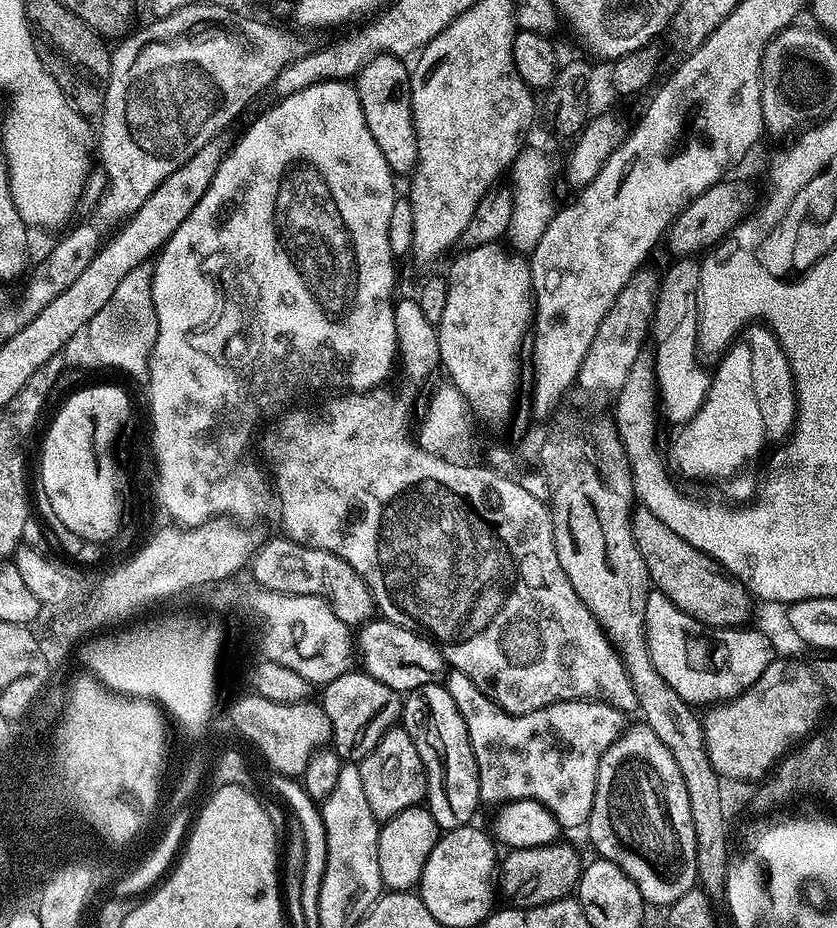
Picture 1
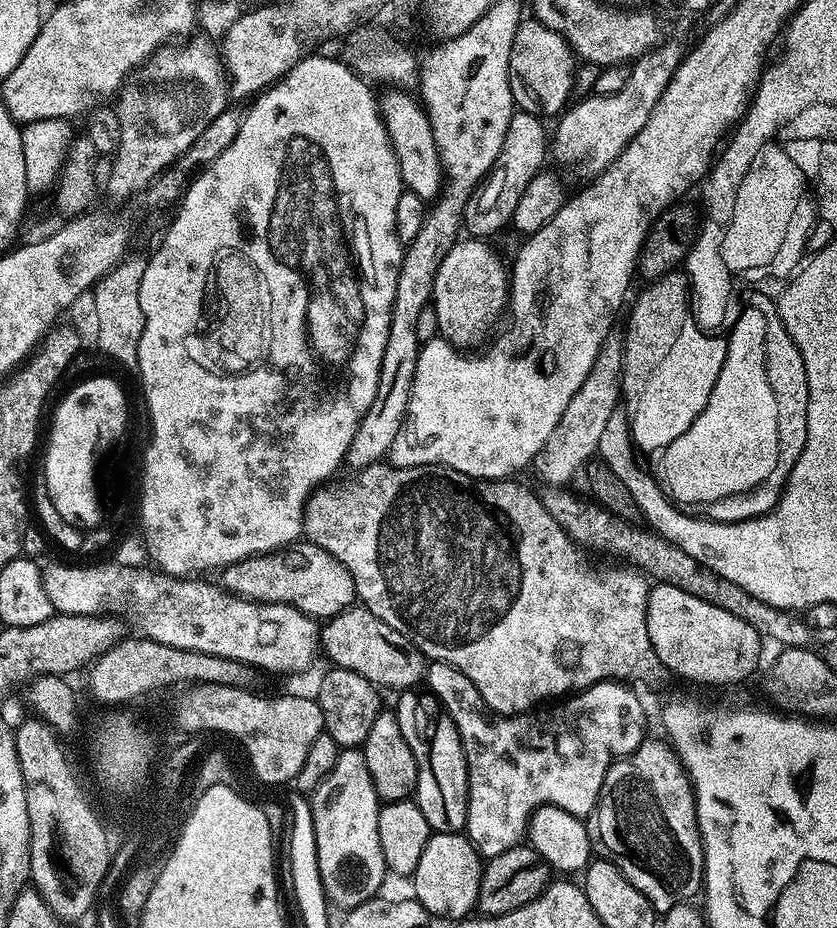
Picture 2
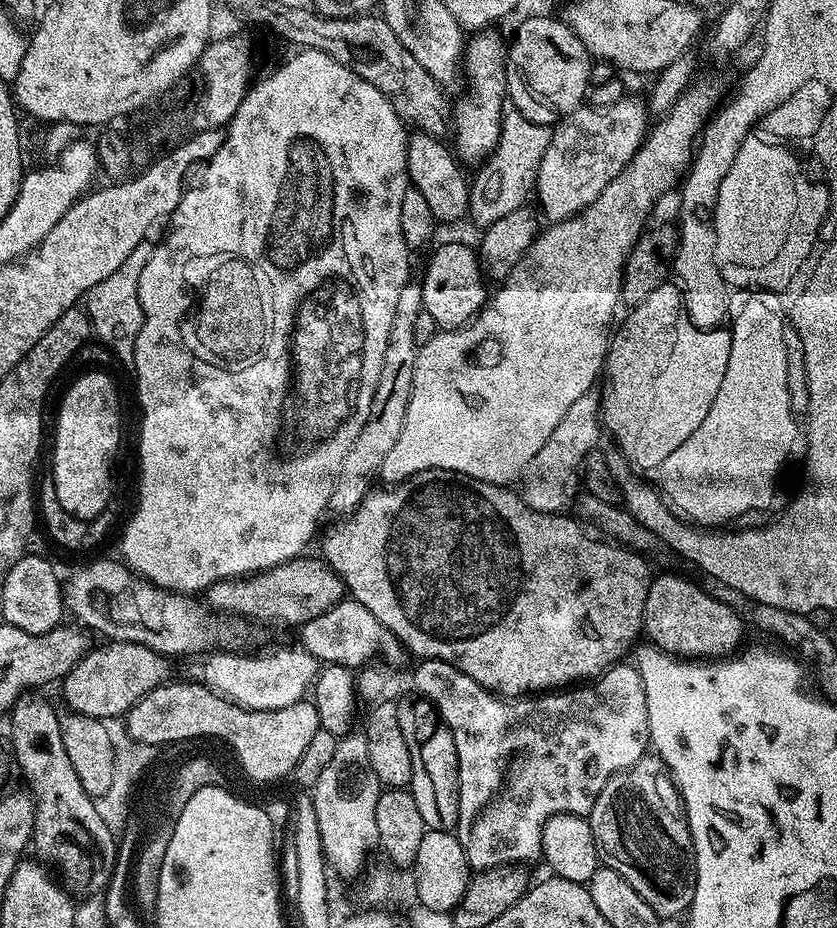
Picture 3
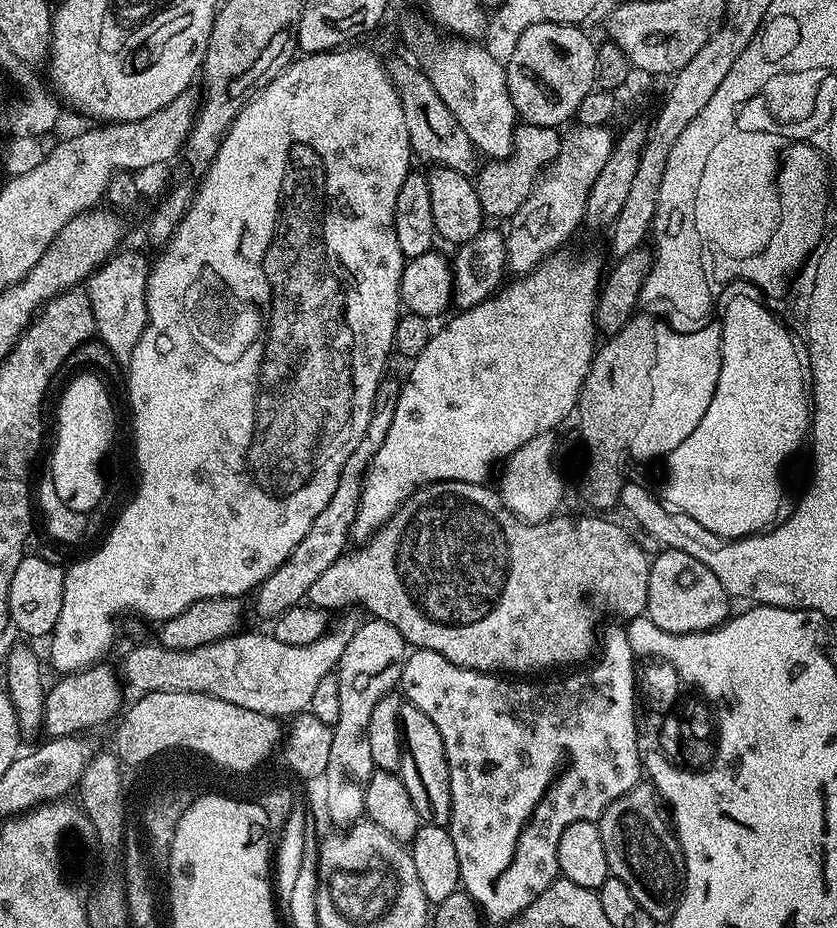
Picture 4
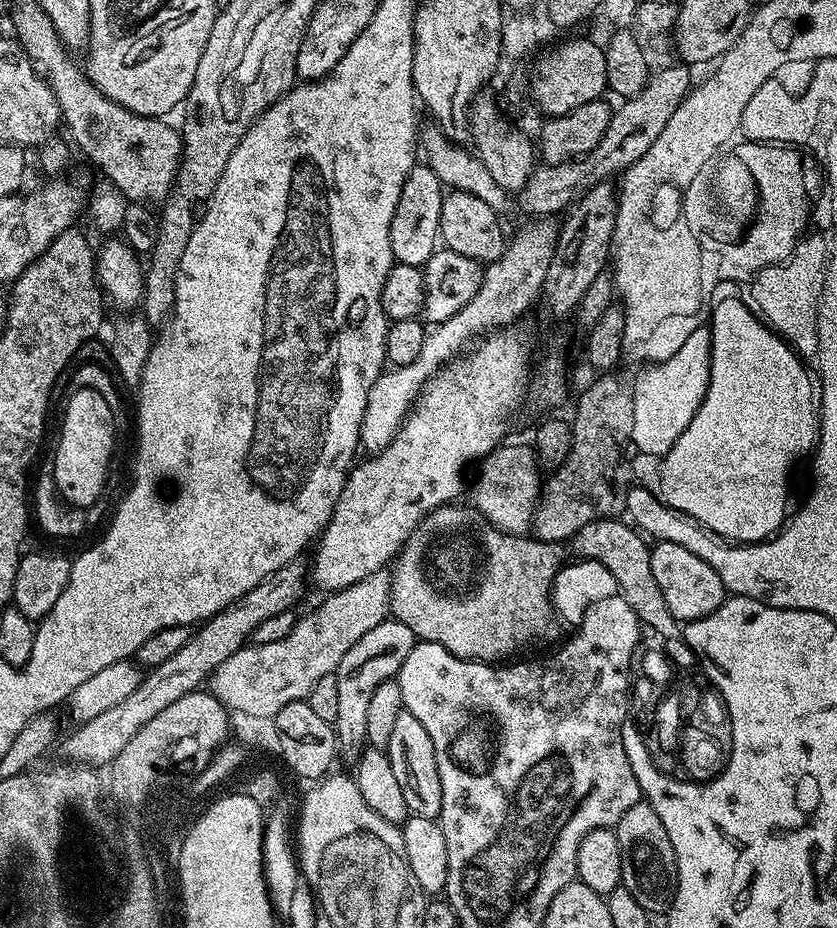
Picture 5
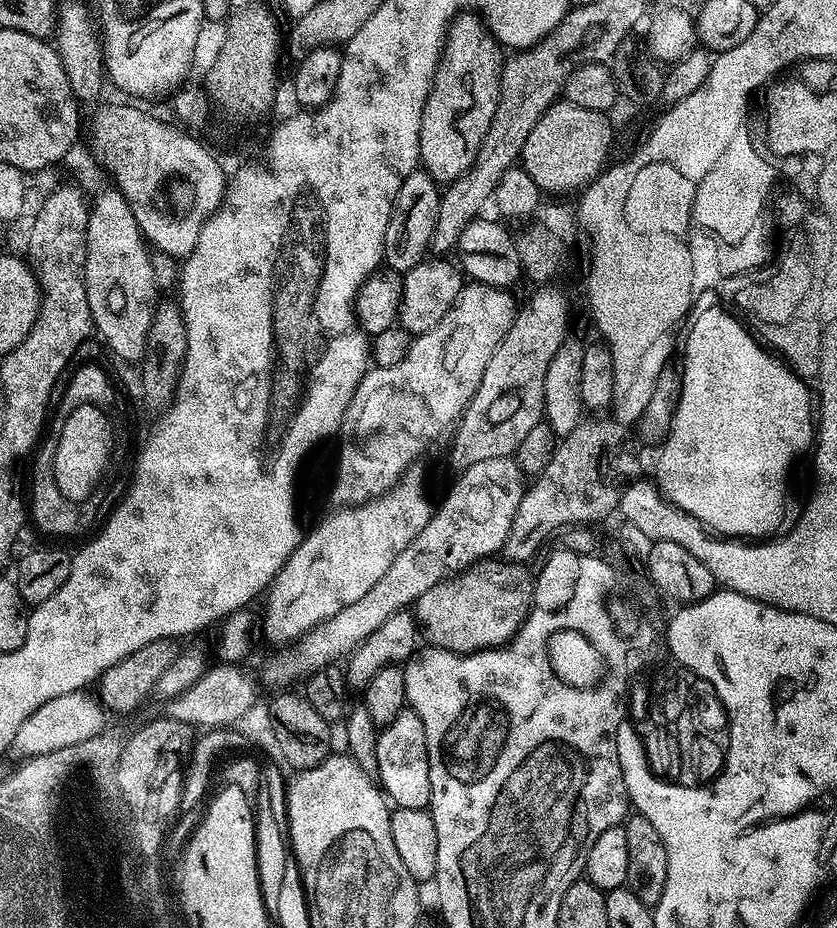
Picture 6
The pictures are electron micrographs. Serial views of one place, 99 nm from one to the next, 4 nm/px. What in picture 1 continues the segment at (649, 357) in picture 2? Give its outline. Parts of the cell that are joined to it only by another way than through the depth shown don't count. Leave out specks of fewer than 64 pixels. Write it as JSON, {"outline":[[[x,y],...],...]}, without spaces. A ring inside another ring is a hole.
{"outline":[[[679,257],[672,263],[654,292],[650,340],[654,342],[652,369],[659,411],[661,408],[663,416],[675,426],[682,426],[692,420],[701,408],[711,384],[711,375],[698,360],[700,263],[689,257]]]}

